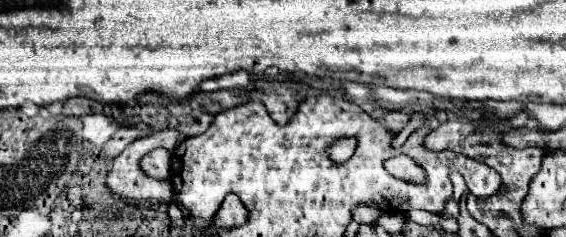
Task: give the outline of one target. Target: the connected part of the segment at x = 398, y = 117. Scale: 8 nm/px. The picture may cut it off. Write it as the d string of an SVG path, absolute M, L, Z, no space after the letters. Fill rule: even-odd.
M392 111L392 113L386 115L386 123L388 123L388 129L392 133L400 133L406 127L408 121L410 121L410 117L406 113L402 113L402 111Z

